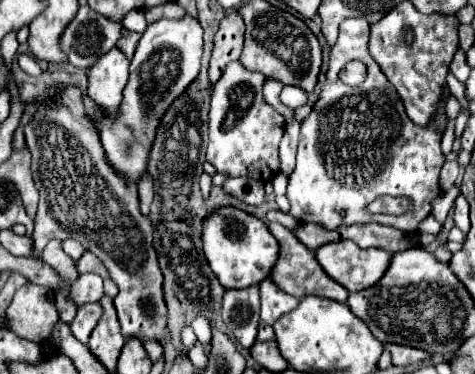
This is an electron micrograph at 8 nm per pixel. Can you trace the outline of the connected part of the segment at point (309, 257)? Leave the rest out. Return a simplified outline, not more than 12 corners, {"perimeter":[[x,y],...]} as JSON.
{"perimeter":[[282,224],[272,282],[294,298],[346,302],[348,290],[320,268],[314,250]]}

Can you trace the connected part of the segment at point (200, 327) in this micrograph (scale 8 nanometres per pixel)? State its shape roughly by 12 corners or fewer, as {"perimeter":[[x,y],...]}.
{"perimeter":[[196,316],[192,326],[196,338],[208,350],[210,320]]}

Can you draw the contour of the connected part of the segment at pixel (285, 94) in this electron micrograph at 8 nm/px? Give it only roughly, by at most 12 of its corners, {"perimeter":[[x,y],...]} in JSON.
{"perimeter":[[284,88],[282,104],[304,106],[308,94],[302,88]]}

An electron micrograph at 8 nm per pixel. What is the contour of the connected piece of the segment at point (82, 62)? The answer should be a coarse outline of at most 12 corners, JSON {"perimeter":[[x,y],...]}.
{"perimeter":[[82,6],[60,36],[72,66],[116,46],[120,24]]}

